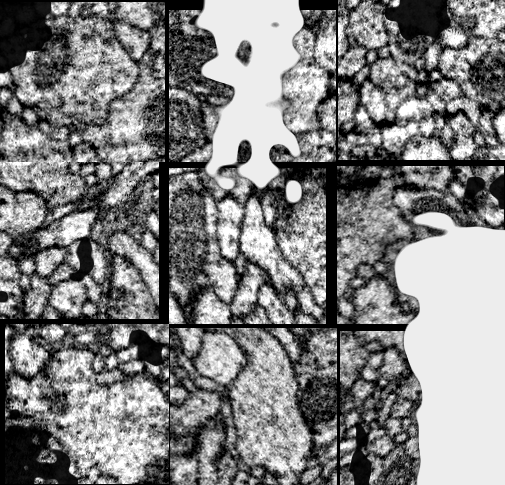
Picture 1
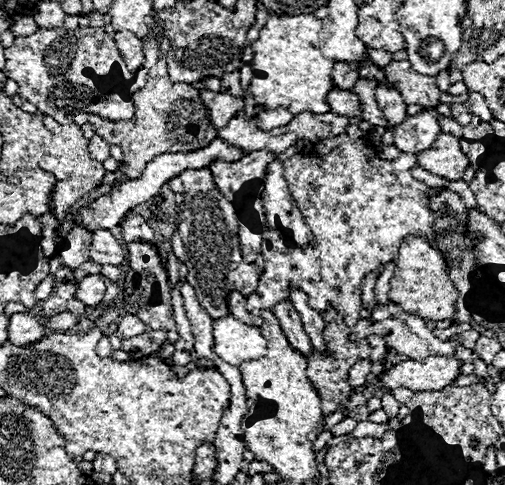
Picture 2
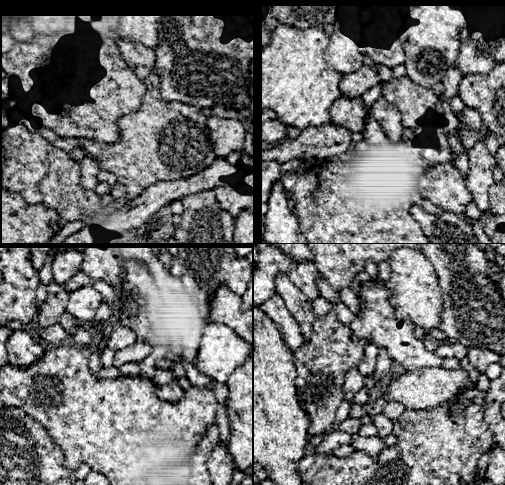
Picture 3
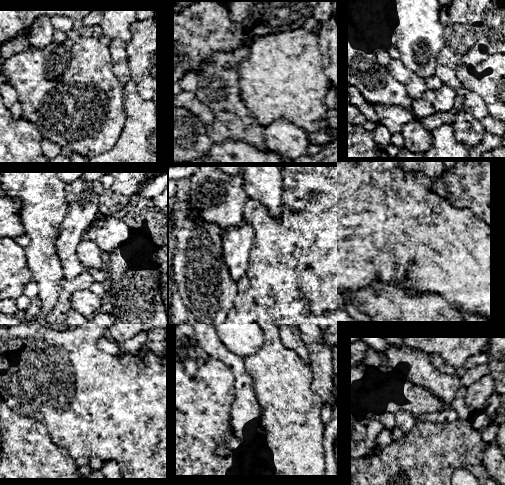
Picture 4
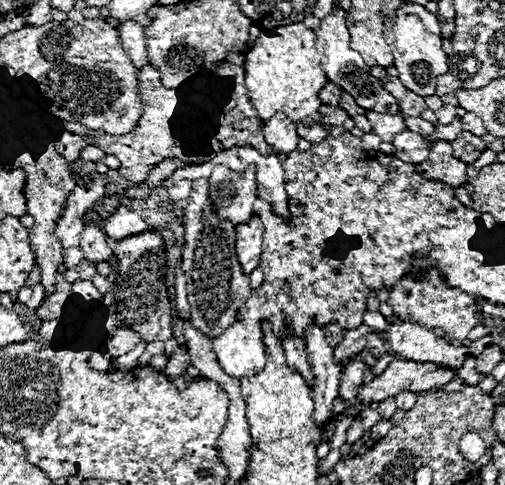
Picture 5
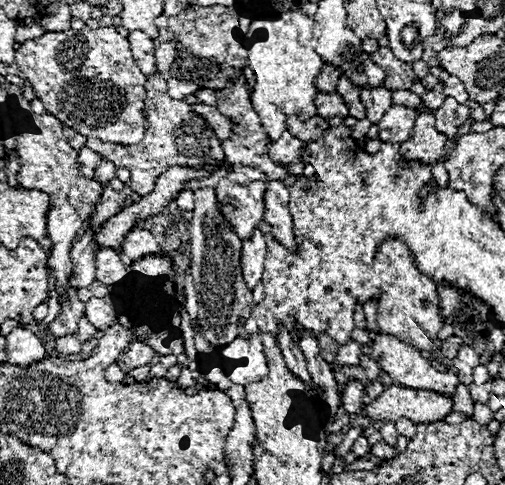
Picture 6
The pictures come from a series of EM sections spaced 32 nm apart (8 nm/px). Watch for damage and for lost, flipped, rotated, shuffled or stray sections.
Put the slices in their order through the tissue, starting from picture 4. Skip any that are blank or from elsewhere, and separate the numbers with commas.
4, 5, 6, 2, 3, 1

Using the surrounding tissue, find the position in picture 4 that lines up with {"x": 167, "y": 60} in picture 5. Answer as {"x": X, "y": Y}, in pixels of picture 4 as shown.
{"x": 144, "y": 73}

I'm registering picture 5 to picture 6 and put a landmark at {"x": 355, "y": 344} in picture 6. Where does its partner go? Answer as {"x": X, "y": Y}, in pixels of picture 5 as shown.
{"x": 365, "y": 327}

